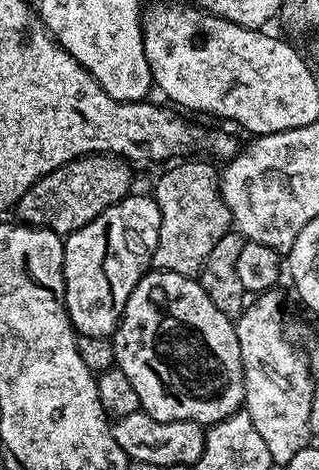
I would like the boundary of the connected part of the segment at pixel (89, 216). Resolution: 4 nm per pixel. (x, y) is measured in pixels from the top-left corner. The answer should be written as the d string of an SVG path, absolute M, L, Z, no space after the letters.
M110 153L75 158L34 182L25 196L21 196L17 203L18 221L28 226L38 226L40 230L51 230L60 236L80 230L101 216L105 208L117 204L132 193L130 169L132 167L124 159Z

